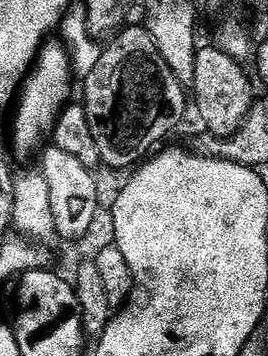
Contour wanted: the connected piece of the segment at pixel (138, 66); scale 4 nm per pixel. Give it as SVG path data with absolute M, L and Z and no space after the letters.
M142 26L130 27L123 27L109 41L111 44L103 47L100 62L84 78L86 85L80 96L86 106L88 126L92 126L92 138L96 138L96 150L100 150L102 164L110 168L133 169L141 165L161 140L181 126L186 104L188 108L187 89L168 70L168 62L160 58L149 32Z

